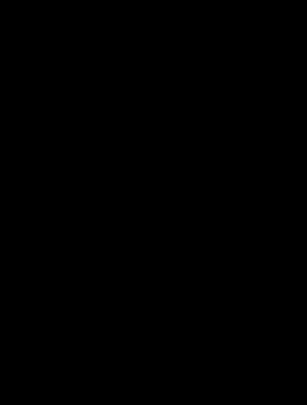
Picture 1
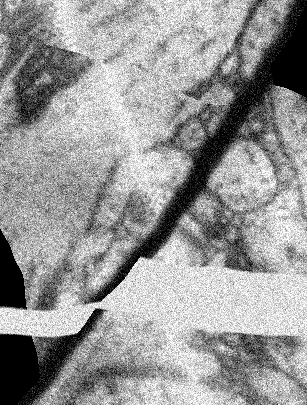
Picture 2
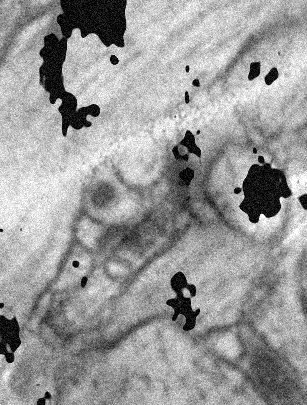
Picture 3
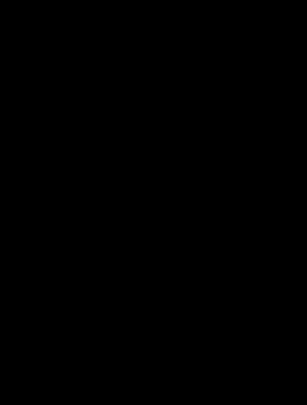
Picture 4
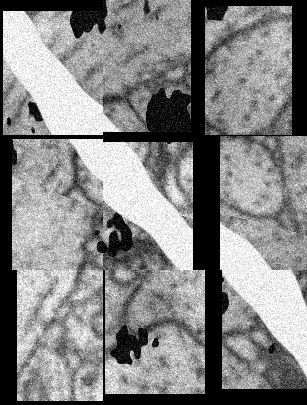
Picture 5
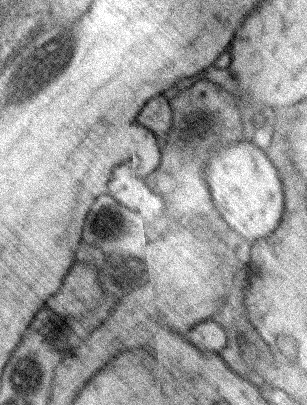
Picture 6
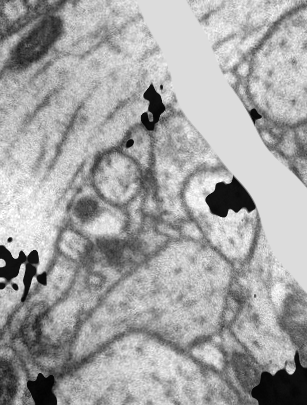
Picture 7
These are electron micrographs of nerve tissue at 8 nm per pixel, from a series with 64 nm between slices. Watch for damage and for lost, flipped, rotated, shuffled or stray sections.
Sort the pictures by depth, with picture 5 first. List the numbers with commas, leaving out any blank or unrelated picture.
5, 3, 7, 6, 2

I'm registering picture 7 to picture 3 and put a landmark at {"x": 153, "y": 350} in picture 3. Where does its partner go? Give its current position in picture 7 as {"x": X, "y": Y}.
{"x": 132, "y": 362}

